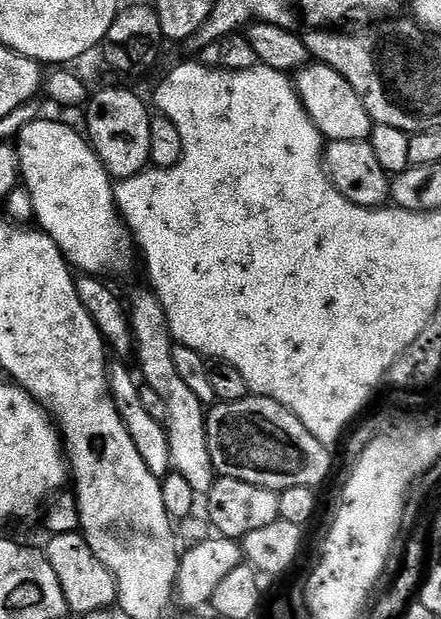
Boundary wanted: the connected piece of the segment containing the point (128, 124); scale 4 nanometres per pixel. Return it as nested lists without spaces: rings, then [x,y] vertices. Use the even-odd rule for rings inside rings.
[[[106,88],[89,97],[85,105],[85,135],[100,162],[115,181],[127,180],[137,176],[150,164],[152,146],[151,109],[134,92],[126,88]]]

